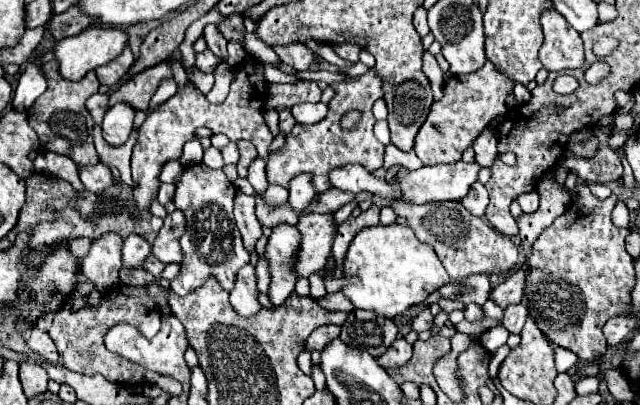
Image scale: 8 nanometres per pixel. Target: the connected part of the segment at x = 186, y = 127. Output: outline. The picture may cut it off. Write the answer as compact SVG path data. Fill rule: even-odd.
M250 58L248 62L242 62L234 68L234 80L230 84L230 94L226 96L226 100L222 104L210 104L206 100L206 96L188 82L188 84L180 86L178 92L170 100L156 106L154 110L150 110L148 118L138 128L138 140L136 140L134 152L132 152L132 178L136 182L136 188L132 192L136 198L136 206L150 208L152 198L156 198L156 194L158 194L160 168L164 166L164 162L168 162L172 158L180 158L184 142L192 140L194 130L200 126L210 128L212 134L226 134L230 138L230 142L250 140L256 146L258 156L264 158L274 140L262 118L262 108L266 104L266 96L264 96L266 86L268 86L268 82L264 78L264 64L256 58ZM250 72L256 72L254 88L250 82L250 76L252 76Z

